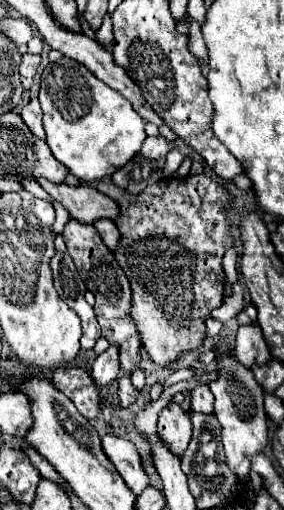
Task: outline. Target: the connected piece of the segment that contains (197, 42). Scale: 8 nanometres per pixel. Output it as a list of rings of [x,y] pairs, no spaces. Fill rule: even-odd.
[[[190,21],[188,23],[188,35],[190,35],[190,49],[192,53],[196,53],[200,57],[200,63],[206,63],[208,61],[208,53],[206,53],[206,45],[204,45],[204,39],[200,35],[200,25],[198,21]]]

